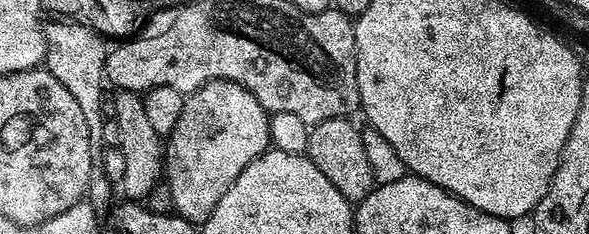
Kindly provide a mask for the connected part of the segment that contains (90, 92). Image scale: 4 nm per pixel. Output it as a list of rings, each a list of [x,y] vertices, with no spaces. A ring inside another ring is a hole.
[[[80,21],[74,23],[51,23],[45,28],[45,69],[55,77],[78,102],[79,109],[86,118],[88,140],[91,152],[91,170],[88,177],[86,200],[92,205],[94,211],[101,213],[110,208],[111,195],[114,191],[112,183],[107,181],[103,172],[102,153],[105,148],[102,130],[105,121],[103,107],[103,85],[105,86],[105,65],[109,52],[104,36],[92,31],[88,24]]]

